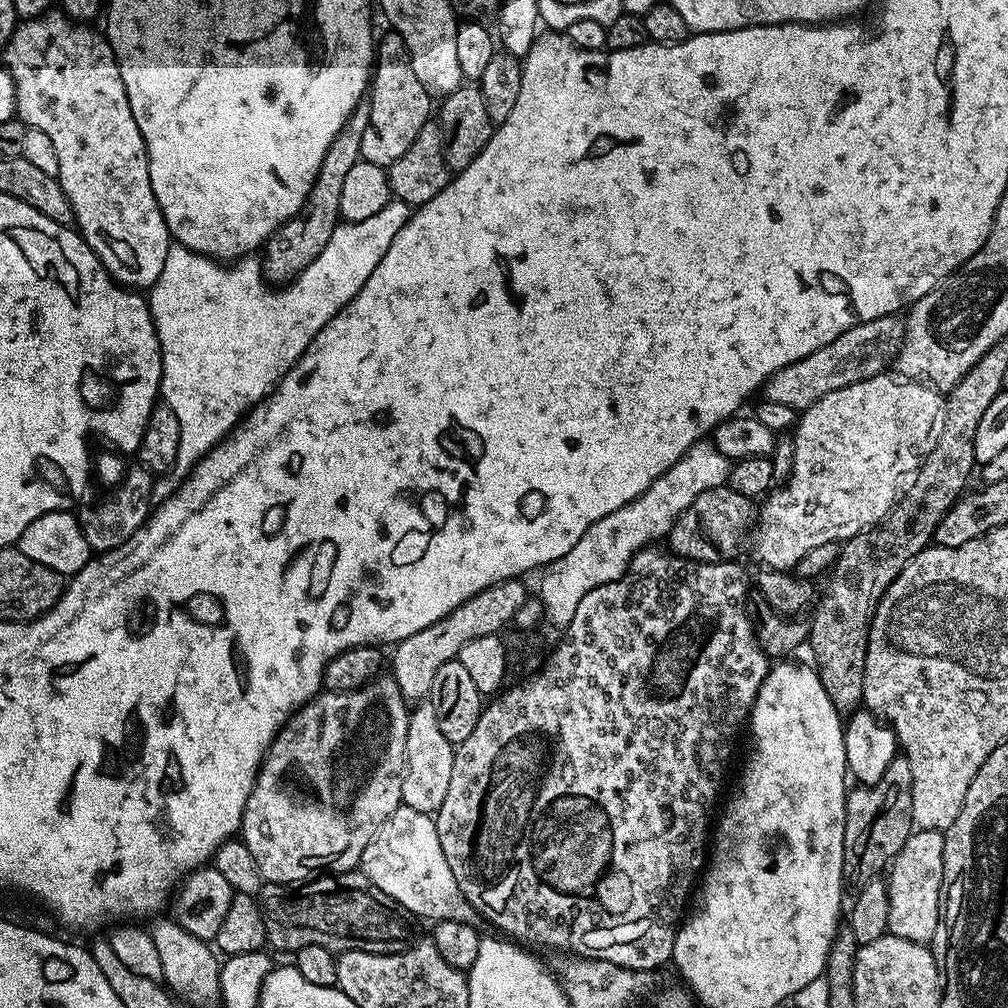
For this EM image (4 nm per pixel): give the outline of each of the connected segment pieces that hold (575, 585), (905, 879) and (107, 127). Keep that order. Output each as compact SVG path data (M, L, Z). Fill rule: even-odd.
M709 441L693 443L666 471L661 472L658 479L652 481L650 487L645 488L641 496L631 497L625 504L620 504L618 510L605 512L602 518L592 523L586 534L572 544L569 552L564 552L562 558L551 561L543 569L538 597L544 604L547 623L552 623L557 630L567 628L574 614L578 614L582 598L586 598L590 590L621 580L637 552L645 546L655 545L660 539L663 541L698 494L727 483L731 465L731 461Z
M926 830L913 831L906 838L906 846L893 858L886 872L886 883L890 894L890 920L888 932L910 942L928 944L935 941L940 931L942 915L942 893L944 890L944 832Z
M49 10L42 16L34 16L17 23L8 40L8 45L3 48L3 67L7 68L10 78L14 80L16 91L16 116L23 120L29 128L42 130L42 134L50 137L54 142L54 150L58 153L58 179L62 190L66 190L66 198L70 198L72 219L84 241L94 250L96 257L104 264L104 269L112 275L117 284L129 290L148 290L152 283L162 274L162 262L166 262L166 254L170 247L170 237L166 218L158 206L158 198L154 198L154 190L150 186L150 170L148 169L148 151L146 142L142 138L142 130L138 130L138 122L134 122L134 114L130 110L130 98L126 98L126 86L122 82L122 74L116 65L116 55L108 44L107 35L98 33L92 26L85 26L70 16L64 15L60 10Z

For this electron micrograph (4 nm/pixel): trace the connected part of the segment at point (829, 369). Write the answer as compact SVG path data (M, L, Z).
M880 314L877 315L874 320L866 320L863 322L853 323L852 327L845 328L842 334L838 334L834 338L834 342L826 342L825 344L821 344L818 350L814 350L813 352L805 352L804 357L801 360L789 360L786 366L782 366L781 368L775 369L772 375L765 379L762 385L762 393L763 399L769 400L770 402L778 402L782 406L790 406L793 410L803 410L809 408L810 406L814 406L814 402L818 402L818 398L826 398L826 394L830 394L830 390L842 390L842 386L854 386L854 382L862 382L866 378L874 378L875 376L881 375L885 371L884 368L893 363L896 359L896 353L900 350L900 345L902 343L902 320L896 317L896 314Z

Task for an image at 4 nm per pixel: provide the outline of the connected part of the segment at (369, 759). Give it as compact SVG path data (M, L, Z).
M381 674L358 688L352 688L349 692L333 692L331 690L321 691L311 697L308 703L303 705L293 715L292 719L285 723L284 727L276 733L276 739L268 746L268 751L263 753L260 762L260 772L252 781L252 793L250 798L244 802L244 817L239 824L239 831L250 854L254 854L254 862L258 862L258 870L262 870L265 881L269 884L287 884L289 886L299 885L317 876L335 874L338 872L351 872L359 865L362 858L362 850L374 838L378 826L394 814L394 810L402 807L402 788L405 773L404 755L406 754L406 736L409 705L404 696L398 690L398 682L391 674Z

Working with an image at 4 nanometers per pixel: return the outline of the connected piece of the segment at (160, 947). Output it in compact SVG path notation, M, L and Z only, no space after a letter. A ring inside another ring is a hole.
M153 917L148 929L161 959L163 983L169 991L185 996L194 1006L208 1006L214 1001L217 1003L221 999L220 960L216 958L217 953L207 941L198 939L171 917L162 917Z

